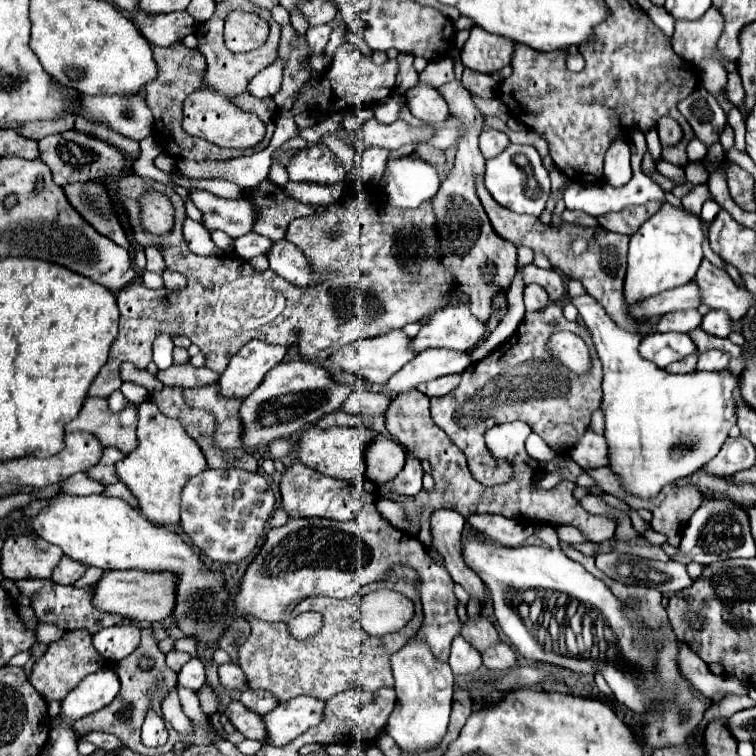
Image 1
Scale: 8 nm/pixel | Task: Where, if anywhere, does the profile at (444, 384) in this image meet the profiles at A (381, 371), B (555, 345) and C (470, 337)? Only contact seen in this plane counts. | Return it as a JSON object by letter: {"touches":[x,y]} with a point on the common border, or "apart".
{"A":"apart","B":"apart","C":"apart"}

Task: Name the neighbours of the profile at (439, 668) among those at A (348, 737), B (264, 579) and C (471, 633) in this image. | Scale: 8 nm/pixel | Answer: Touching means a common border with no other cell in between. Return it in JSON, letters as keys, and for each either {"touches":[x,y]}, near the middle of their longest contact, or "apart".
{"A":{"touches":[392,710]},"B":{"touches":[430,650]},"C":"apart"}

